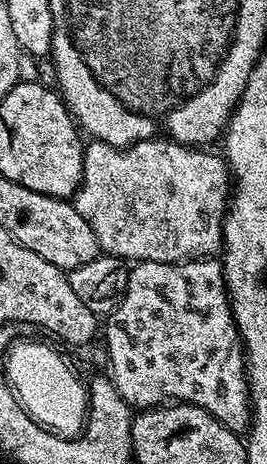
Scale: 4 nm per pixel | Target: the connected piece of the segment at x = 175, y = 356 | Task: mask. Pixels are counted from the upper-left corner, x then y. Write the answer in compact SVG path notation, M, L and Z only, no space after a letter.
M208 257L197 259L185 263L158 263L149 261L148 263L136 262L130 268L131 276L129 285L125 289L125 297L117 305L117 309L112 311L105 323L105 335L107 331L107 359L111 362L109 378L115 384L117 393L132 409L146 409L158 407L164 402L163 395L171 401L180 403L191 403L199 406L231 431L243 433L251 425L251 392L247 389L247 368L245 366L245 352L243 350L243 340L239 337L239 330L235 324L235 318L231 312L231 301L227 298L227 285L223 281L223 265L218 258Z

